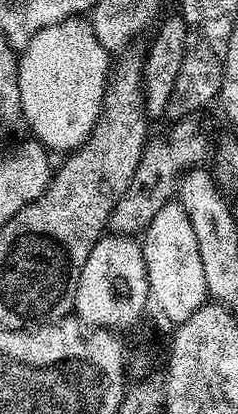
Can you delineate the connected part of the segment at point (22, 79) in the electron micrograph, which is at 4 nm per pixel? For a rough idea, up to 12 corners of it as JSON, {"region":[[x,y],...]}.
{"region":[[83,17],[20,52],[26,126],[48,150],[90,135],[111,67]]}

